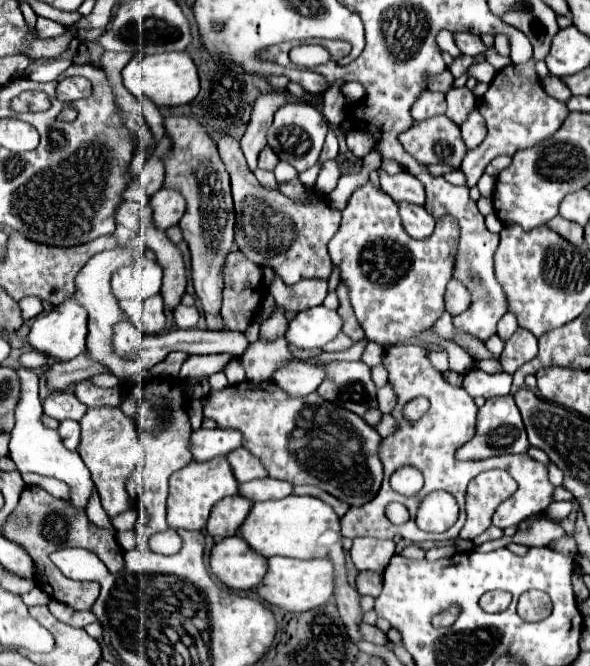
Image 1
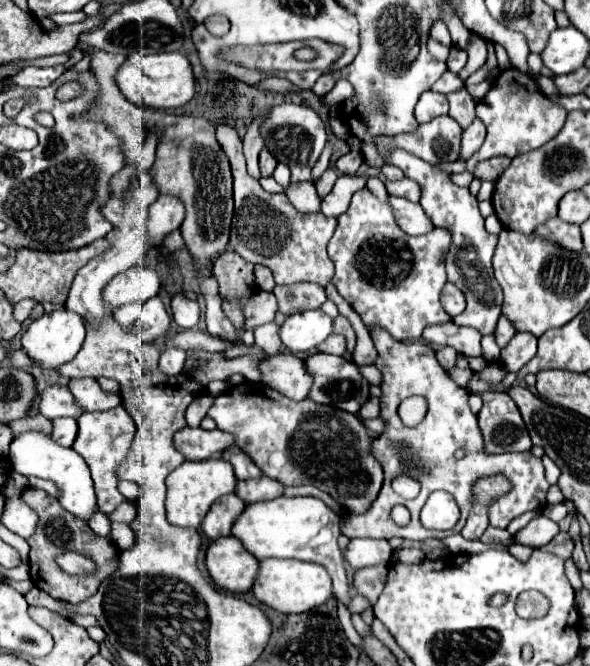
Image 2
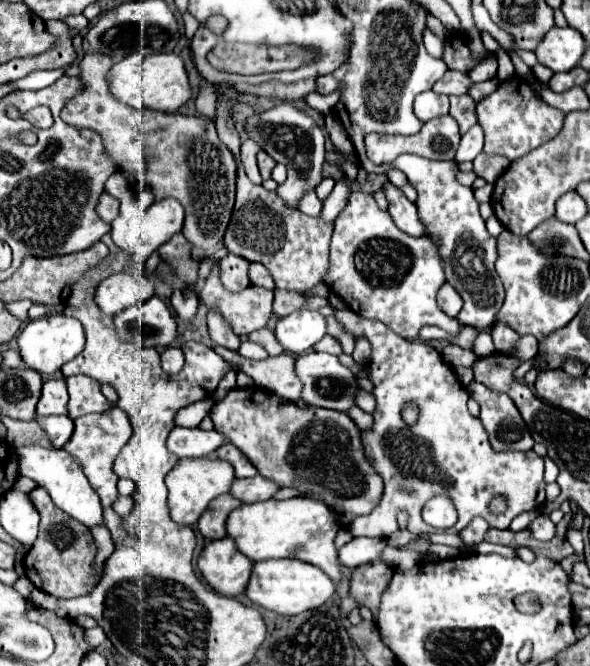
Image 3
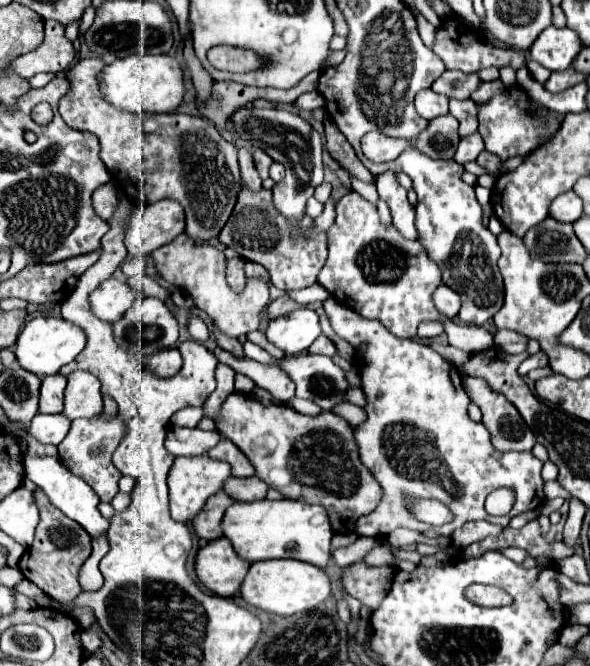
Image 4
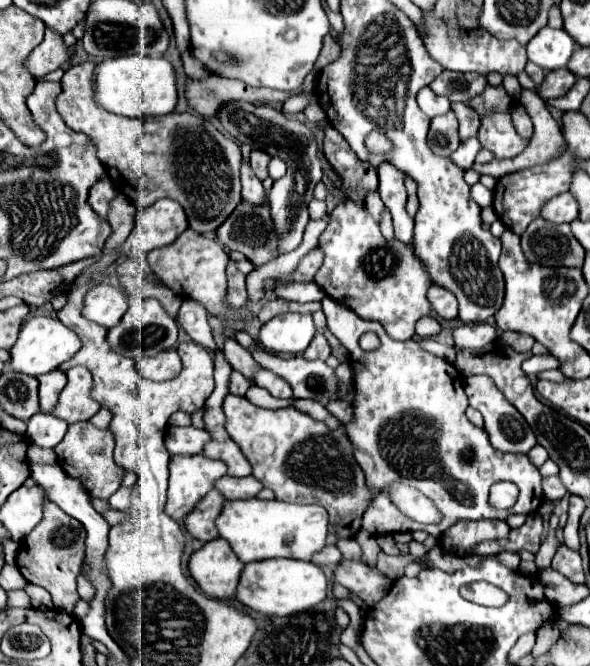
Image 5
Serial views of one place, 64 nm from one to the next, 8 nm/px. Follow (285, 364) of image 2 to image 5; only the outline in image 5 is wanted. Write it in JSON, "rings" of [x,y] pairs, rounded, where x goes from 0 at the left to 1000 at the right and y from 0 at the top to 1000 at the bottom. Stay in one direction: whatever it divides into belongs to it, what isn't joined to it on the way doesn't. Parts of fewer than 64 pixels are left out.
{"rings":[[[441,556],[434,562],[434,577],[451,583],[464,598],[495,598],[495,583],[488,580],[488,574],[454,556]]]}

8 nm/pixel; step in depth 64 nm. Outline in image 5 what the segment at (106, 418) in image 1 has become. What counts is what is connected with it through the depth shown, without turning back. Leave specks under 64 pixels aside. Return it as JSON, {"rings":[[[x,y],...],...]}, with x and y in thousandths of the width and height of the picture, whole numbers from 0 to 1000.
{"rings":[[[129,634],[115,643],[105,664],[95,667],[92,679],[98,685],[98,697],[108,703],[108,709],[122,718],[132,718],[146,730],[153,745],[183,751],[203,733],[210,706],[190,688],[193,658],[190,658],[186,646],[166,646],[153,634]]]}

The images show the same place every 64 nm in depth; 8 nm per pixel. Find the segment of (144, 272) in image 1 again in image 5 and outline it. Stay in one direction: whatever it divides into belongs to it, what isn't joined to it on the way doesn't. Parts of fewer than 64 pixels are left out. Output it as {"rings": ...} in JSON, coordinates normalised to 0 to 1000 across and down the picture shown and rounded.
{"rings":[[[166,426],[153,432],[153,438],[142,444],[139,474],[186,495],[203,483],[214,462],[217,462],[217,444],[203,429]]]}

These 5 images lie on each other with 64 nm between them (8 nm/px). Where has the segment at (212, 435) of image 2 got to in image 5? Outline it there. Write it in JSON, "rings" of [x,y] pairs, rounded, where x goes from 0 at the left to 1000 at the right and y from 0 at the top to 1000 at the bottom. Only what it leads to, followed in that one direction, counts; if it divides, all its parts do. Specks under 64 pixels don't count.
{"rings":[[[329,640],[285,643],[281,673],[288,682],[339,682],[353,661],[356,661],[356,652]]]}

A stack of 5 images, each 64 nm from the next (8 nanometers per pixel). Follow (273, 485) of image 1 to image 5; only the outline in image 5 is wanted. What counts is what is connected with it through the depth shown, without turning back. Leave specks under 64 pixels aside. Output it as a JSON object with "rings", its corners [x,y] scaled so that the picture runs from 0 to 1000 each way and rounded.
{"rings":[[[376,715],[363,727],[363,733],[373,736],[383,751],[417,751],[417,748],[431,748],[444,736],[444,727],[431,715],[417,715],[417,718]]]}

